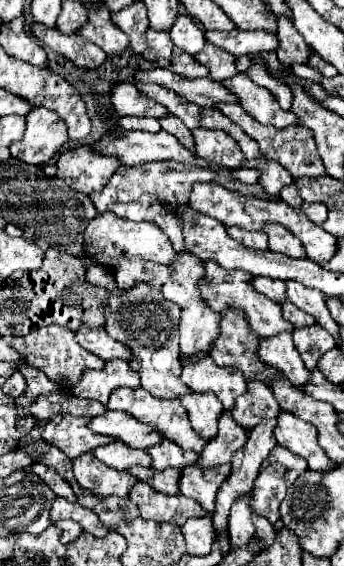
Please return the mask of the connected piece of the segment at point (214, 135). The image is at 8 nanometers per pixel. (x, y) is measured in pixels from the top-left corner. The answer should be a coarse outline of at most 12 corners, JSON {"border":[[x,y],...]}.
{"border":[[195,128],[195,152],[239,168],[243,152],[223,130]]}

